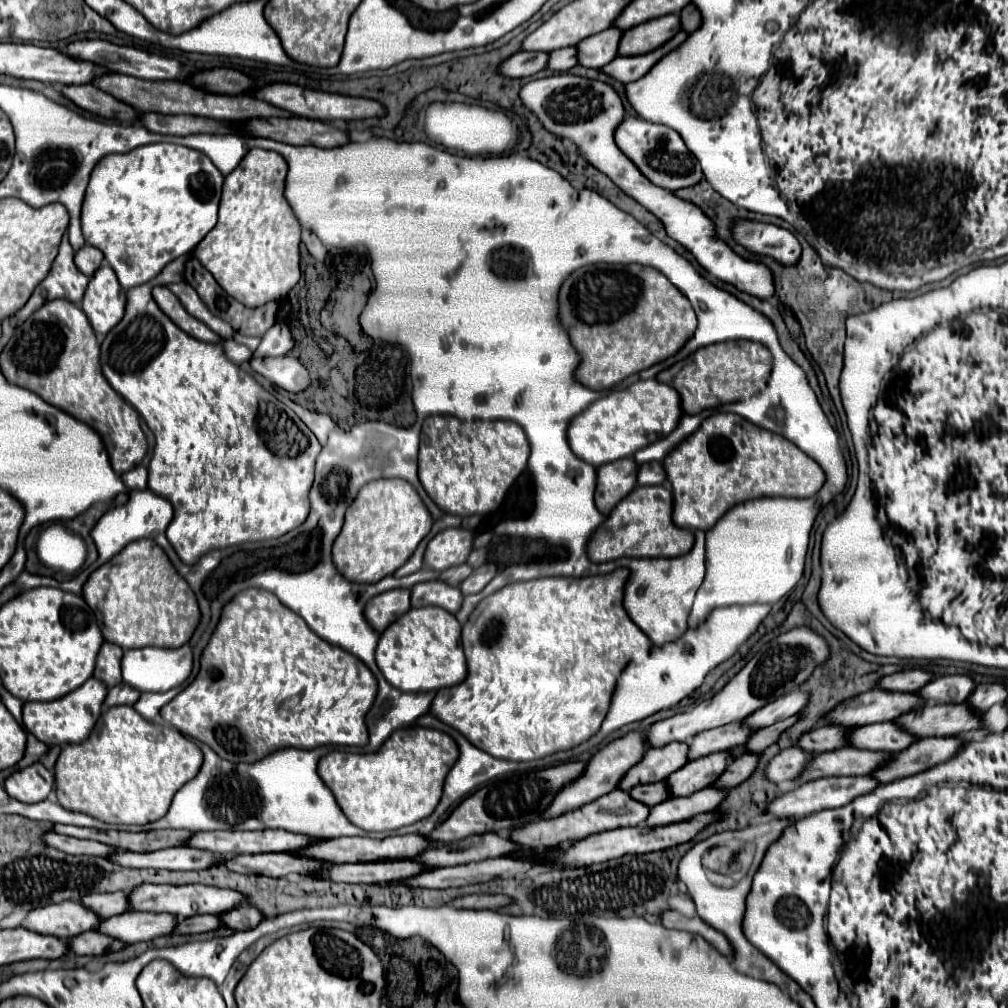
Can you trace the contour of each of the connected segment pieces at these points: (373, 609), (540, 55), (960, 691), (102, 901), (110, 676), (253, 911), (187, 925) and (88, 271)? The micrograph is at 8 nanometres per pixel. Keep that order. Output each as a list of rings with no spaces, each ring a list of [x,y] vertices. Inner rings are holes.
[[[392,589],[376,595],[366,605],[366,619],[376,631],[384,631],[406,611],[410,611],[410,589]]]
[[[520,51],[510,61],[506,59],[500,69],[506,77],[528,77],[542,71],[548,59],[550,59],[550,53],[544,53],[544,51]]]
[[[948,675],[930,681],[918,691],[918,695],[928,703],[962,703],[970,697],[976,683],[968,675]]]
[[[116,891],[116,893],[96,893],[82,897],[82,905],[94,909],[102,917],[114,917],[130,911],[128,905],[128,893]]]
[[[104,643],[100,653],[98,653],[98,663],[96,663],[94,677],[100,679],[102,683],[106,683],[108,687],[114,687],[114,685],[122,683],[122,669],[120,669],[122,655],[124,655],[122,647],[118,647],[114,643]]]
[[[240,905],[240,907],[228,911],[228,913],[220,915],[220,917],[232,929],[254,929],[264,919],[262,911],[258,911],[258,907],[252,907],[252,905]]]
[[[194,915],[188,919],[182,919],[178,925],[178,933],[206,933],[206,931],[216,931],[224,927],[222,919],[216,915]]]
[[[84,245],[80,251],[76,251],[76,257],[74,257],[74,263],[76,267],[86,275],[86,277],[92,277],[96,273],[96,269],[102,265],[104,261],[104,255],[100,249],[92,247],[92,245]]]

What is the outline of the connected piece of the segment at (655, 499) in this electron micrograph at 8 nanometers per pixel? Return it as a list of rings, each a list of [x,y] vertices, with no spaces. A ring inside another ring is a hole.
[[[666,485],[636,487],[596,529],[588,543],[588,555],[594,563],[614,561],[620,557],[674,557],[684,555],[694,545],[694,533],[680,529],[672,521],[672,491]]]

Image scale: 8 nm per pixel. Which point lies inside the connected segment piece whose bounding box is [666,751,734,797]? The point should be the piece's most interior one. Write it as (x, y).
(701, 772)

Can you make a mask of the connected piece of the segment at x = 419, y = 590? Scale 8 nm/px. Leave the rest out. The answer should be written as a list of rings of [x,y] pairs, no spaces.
[[[426,581],[412,587],[412,607],[436,605],[450,613],[460,611],[464,595],[458,587],[450,587],[446,581]]]

